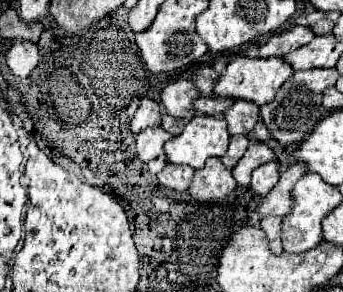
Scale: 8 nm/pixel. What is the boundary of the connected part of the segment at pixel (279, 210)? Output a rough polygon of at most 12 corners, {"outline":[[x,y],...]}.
{"outline":[[301,163],[281,175],[271,193],[259,201],[261,217],[283,217],[291,209],[291,189],[305,167]]}

